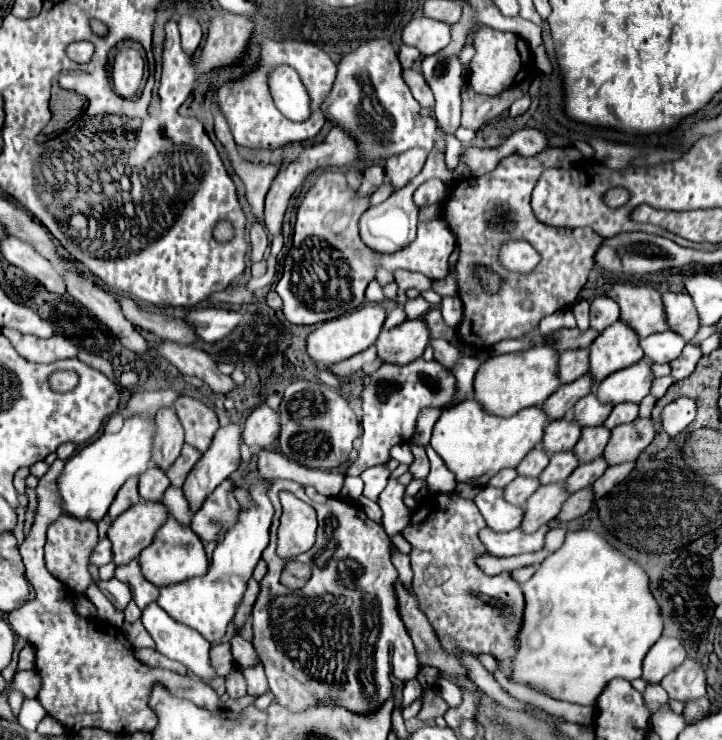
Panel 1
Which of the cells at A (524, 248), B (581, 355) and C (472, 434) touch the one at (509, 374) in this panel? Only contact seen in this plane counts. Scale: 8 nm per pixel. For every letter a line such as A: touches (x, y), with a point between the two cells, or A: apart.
A: apart
B: touches (558, 370)
C: touches (501, 415)

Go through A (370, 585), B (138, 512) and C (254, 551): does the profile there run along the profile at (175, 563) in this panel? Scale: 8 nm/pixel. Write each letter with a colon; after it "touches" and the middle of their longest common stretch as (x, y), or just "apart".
A: apart
B: touches (153, 536)
C: touches (187, 578)

